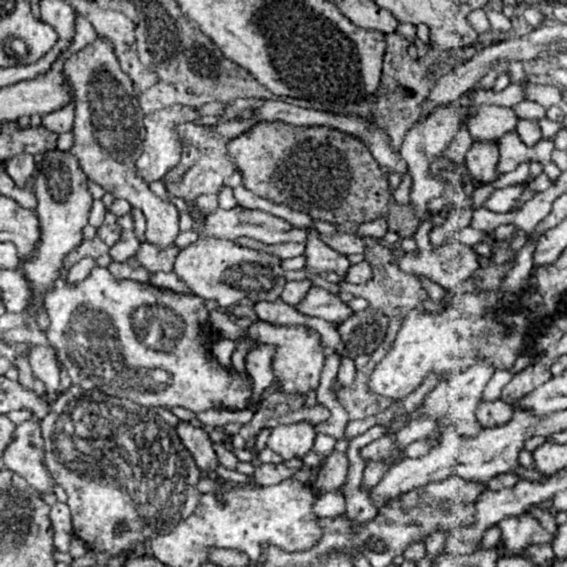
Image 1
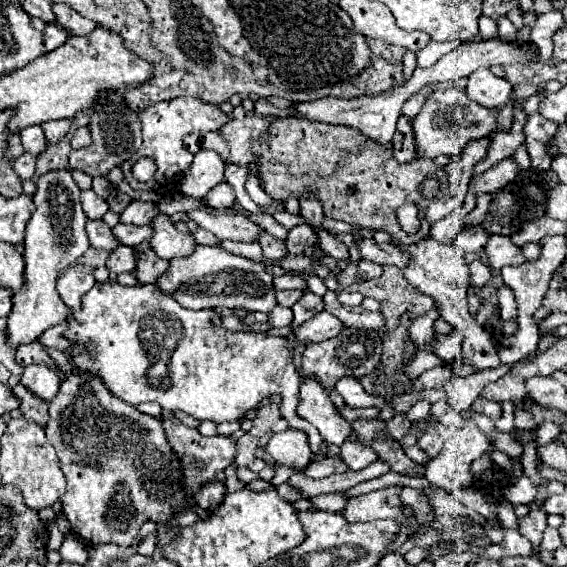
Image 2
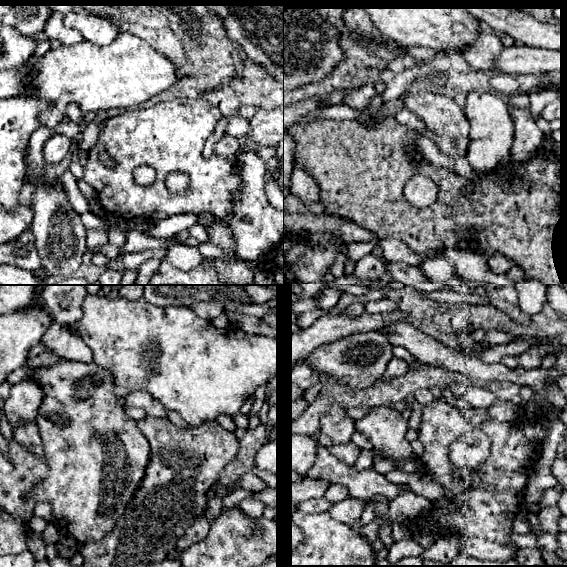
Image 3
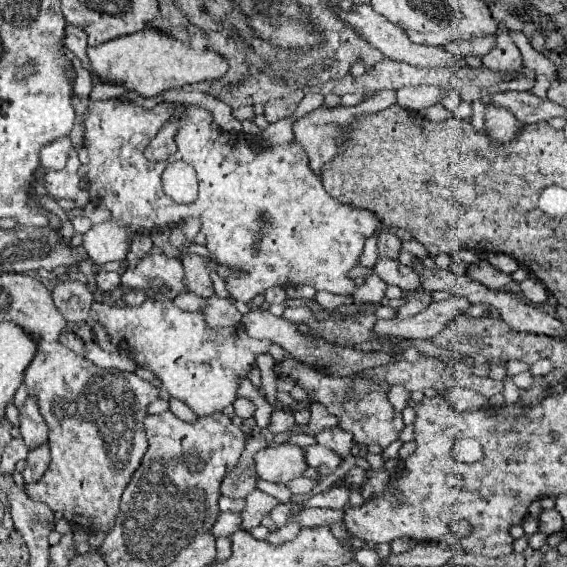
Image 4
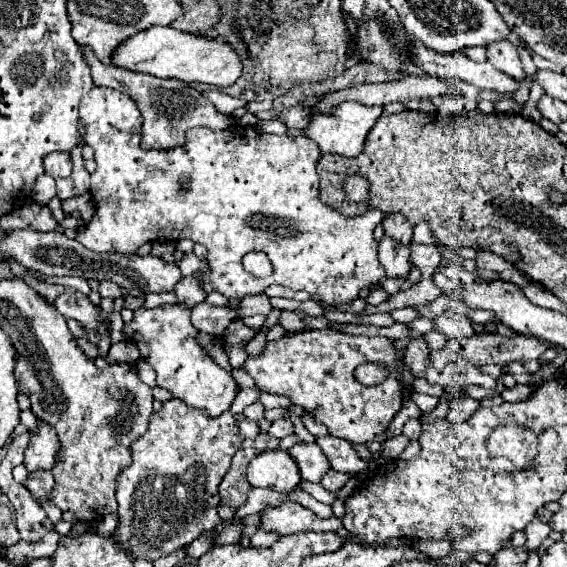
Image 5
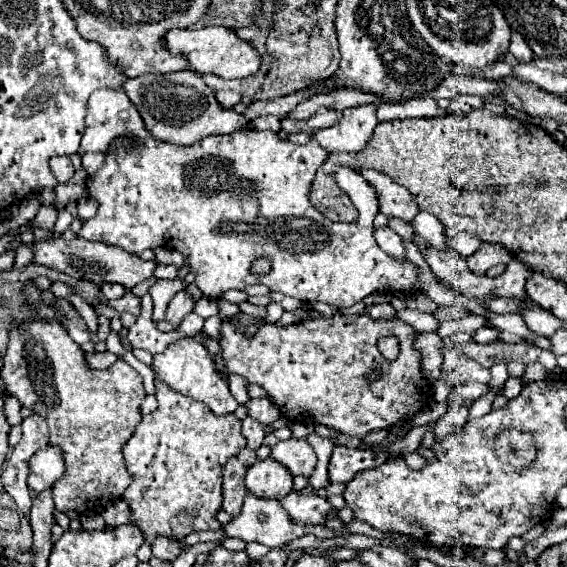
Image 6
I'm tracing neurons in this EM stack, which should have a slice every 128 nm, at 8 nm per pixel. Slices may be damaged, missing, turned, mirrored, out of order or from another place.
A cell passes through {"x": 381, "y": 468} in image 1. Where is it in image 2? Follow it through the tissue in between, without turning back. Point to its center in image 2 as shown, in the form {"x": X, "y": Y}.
{"x": 328, "y": 503}

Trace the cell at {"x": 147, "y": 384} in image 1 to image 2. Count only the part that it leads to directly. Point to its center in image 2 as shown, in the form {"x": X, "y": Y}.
{"x": 146, "y": 348}

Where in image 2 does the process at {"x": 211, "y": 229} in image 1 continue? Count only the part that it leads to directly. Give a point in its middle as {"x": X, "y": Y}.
{"x": 274, "y": 250}

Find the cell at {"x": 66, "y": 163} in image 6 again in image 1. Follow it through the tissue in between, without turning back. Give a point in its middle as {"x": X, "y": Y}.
{"x": 61, "y": 122}

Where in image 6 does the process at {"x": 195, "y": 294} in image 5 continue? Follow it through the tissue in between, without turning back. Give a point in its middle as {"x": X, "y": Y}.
{"x": 182, "y": 305}

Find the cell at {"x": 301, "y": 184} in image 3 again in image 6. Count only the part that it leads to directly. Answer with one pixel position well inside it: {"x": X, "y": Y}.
{"x": 352, "y": 134}

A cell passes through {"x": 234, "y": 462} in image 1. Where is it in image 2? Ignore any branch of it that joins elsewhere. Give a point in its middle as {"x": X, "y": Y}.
{"x": 233, "y": 484}

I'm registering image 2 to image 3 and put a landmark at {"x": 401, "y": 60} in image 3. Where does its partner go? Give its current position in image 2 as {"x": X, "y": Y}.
{"x": 409, "y": 51}

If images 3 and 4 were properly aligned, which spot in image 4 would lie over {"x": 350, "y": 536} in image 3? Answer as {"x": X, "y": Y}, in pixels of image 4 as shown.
{"x": 342, "y": 539}

